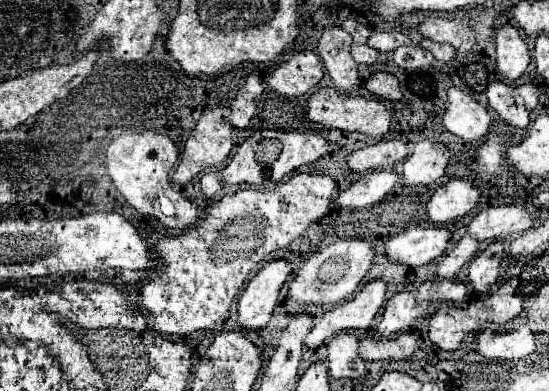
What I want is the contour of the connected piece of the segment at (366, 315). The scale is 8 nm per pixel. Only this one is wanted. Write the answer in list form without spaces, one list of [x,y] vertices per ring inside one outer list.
[[[380,279],[370,281],[362,291],[354,295],[354,299],[336,305],[334,309],[326,311],[320,323],[306,335],[308,349],[316,349],[324,345],[338,333],[348,333],[354,329],[368,327],[374,315],[380,311],[386,299],[386,285]]]

